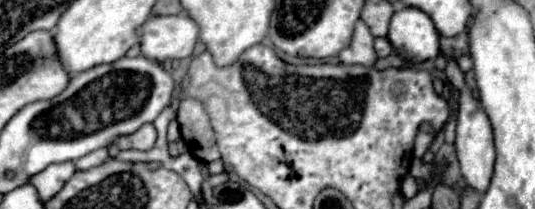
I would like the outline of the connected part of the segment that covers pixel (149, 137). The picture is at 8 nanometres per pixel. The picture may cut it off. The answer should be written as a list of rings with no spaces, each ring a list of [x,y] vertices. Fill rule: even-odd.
[[[145,123],[133,135],[117,137],[113,145],[117,145],[119,149],[141,149],[141,151],[147,151],[147,149],[151,149],[155,145],[155,139],[157,139],[157,131],[155,131],[153,123]]]

